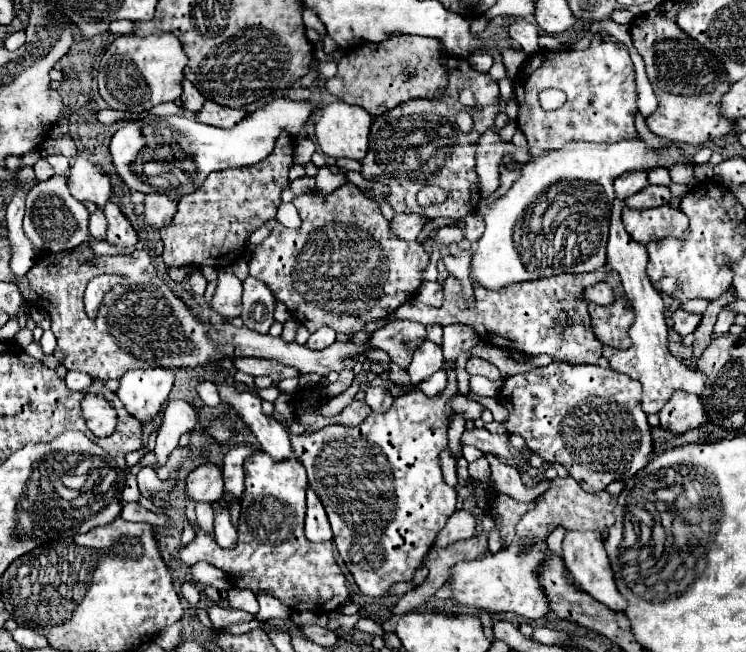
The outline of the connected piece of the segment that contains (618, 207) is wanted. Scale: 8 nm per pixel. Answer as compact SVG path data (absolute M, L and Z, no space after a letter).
M614 201L614 209L612 209L612 223L610 223L610 239L608 239L608 265L620 273L622 279L622 287L626 291L626 297L630 299L632 307L634 307L634 315L636 321L630 329L630 339L632 339L632 347L626 351L620 349L612 349L608 345L604 345L602 349L602 357L608 359L608 365L612 371L624 373L630 379L636 379L642 383L644 389L644 397L642 397L642 409L644 413L660 413L660 409L672 399L672 395L676 391L686 391L686 393L696 393L700 395L704 391L704 375L696 373L692 369L688 369L680 359L672 357L668 351L668 327L664 321L664 303L660 293L652 287L648 275L646 275L646 263L648 263L648 253L646 247L642 243L636 243L626 229L622 227L620 221L620 213L622 213L624 203L622 201Z

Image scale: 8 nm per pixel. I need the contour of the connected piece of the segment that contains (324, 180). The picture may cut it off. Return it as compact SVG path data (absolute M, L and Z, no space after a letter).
M328 167L318 169L318 175L316 175L316 191L320 195L334 193L336 189L340 189L346 183L348 183L348 179L346 179L344 173L332 173Z

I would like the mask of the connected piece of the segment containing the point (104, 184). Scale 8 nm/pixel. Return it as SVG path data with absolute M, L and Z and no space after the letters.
M76 159L70 167L68 187L74 197L80 201L92 201L98 207L104 207L112 197L110 177L88 159Z

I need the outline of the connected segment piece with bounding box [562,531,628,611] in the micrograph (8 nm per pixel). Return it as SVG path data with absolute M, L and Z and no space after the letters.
M568 531L564 535L564 545L562 547L564 547L564 563L570 569L578 587L582 591L586 591L588 595L592 595L596 601L604 603L606 607L610 607L614 611L624 611L628 603L622 595L618 595L614 573L612 573L612 567L610 567L610 561L608 561L602 539L598 535L594 535L592 531Z

